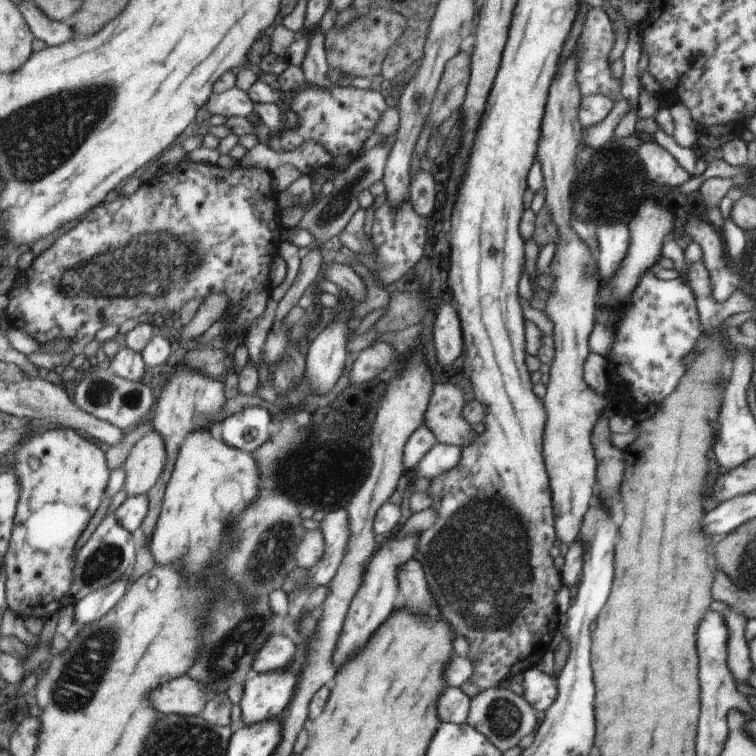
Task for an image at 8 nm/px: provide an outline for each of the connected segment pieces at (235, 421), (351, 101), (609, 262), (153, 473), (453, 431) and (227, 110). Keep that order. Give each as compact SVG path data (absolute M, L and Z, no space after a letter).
M262 406L244 408L222 422L220 437L240 450L256 450L268 438L270 414Z
M334 83L330 88L316 88L306 86L299 92L292 93L290 108L298 116L296 128L281 130L282 148L284 151L292 151L300 148L304 142L314 140L322 142L324 148L330 152L333 158L345 156L355 158L359 156L364 142L374 133L374 126L378 124L382 112L389 105L387 95L382 92L374 92L370 89L342 88Z
M614 222L614 224L597 226L597 238L598 276L599 284L602 284L618 270L620 262L626 258L632 234L628 232L626 224Z
M155 429L136 444L124 467L127 471L125 489L129 497L149 494L161 482L168 461L166 440Z
M436 384L433 389L424 424L437 443L468 446L478 438L472 426L462 418L462 408L466 406L462 390L454 384Z
M236 87L214 94L207 106L212 115L226 117L247 117L254 112L254 102L250 99L250 96L247 92Z

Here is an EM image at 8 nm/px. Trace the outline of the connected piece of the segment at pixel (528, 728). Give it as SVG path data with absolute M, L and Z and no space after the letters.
M495 687L483 691L471 700L466 723L484 734L502 753L506 753L506 750L516 748L522 738L534 732L538 724L534 710L535 708L522 696L510 692L509 689Z

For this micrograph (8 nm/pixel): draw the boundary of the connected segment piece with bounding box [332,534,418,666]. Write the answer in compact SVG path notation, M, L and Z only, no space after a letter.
M416 534L404 536L404 538L391 536L386 540L386 544L384 544L382 548L377 548L377 551L375 551L376 554L370 559L370 564L368 564L368 568L365 570L362 584L360 584L358 592L354 594L354 598L352 598L352 602L350 602L349 612L346 616L342 631L340 632L335 650L333 651L333 666L334 664L340 666L346 658L350 658L350 654L356 654L356 652L350 652L350 650L362 650L364 644L368 642L368 638L372 636L372 632L388 618L388 614L390 614L392 608L394 608L394 600L396 600L398 594L400 594L400 588L398 588L398 570L400 570L410 558L414 558L414 554L416 554L416 544L418 544L418 536L416 536Z

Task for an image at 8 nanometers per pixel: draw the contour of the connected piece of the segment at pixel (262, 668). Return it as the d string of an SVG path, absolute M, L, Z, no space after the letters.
M276 631L258 654L253 664L254 671L258 674L266 674L266 672L274 672L290 666L298 652L296 647L294 637L285 632Z

